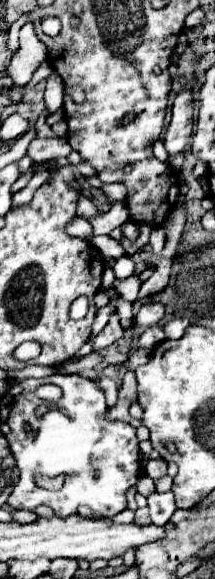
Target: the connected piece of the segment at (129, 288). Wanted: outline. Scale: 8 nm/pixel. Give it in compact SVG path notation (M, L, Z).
M132 275L123 280L116 278L113 287L126 301L133 303L138 298L141 284L139 276Z

